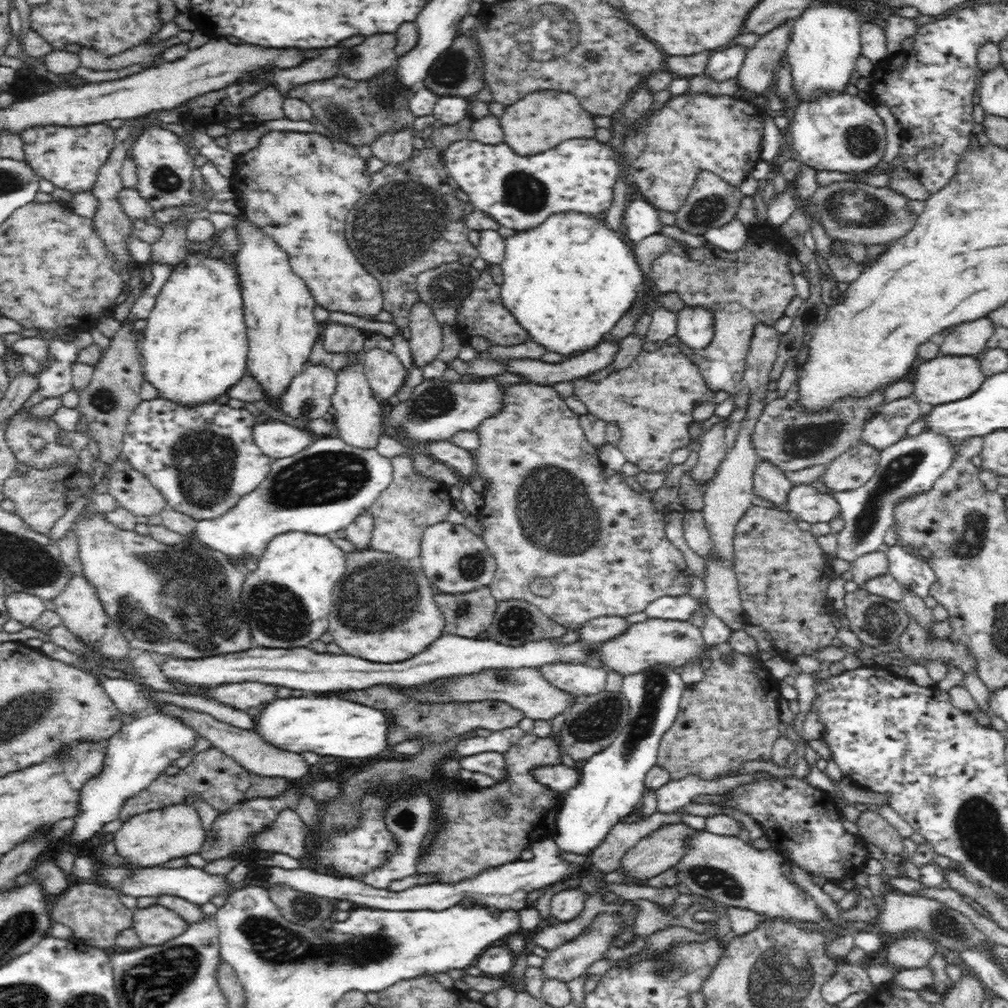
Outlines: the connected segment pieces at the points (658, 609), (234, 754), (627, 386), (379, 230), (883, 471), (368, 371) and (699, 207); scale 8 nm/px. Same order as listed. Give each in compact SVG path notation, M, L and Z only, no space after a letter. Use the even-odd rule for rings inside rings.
M690 595L661 596L644 607L644 614L649 619L688 621L688 619L704 608L704 601L694 600Z
M158 706L162 711L174 713L178 717L182 717L186 723L194 725L198 729L198 733L212 744L212 747L222 750L227 756L230 756L234 761L237 761L246 771L251 774L259 775L260 777L282 778L286 780L299 780L308 774L310 766L306 763L301 754L282 750L266 741L260 733L250 732L236 728L228 723L220 722L213 716L206 713L195 712L188 708L178 708L177 706Z
M664 346L656 351L641 350L636 360L622 372L608 374L598 382L592 382L588 377L576 378L572 381L574 395L578 395L578 400L587 407L588 414L618 423L621 430L618 448L630 464L642 472L661 472L670 462L673 451L689 444L689 425L693 421L694 410L705 403L716 406L718 392L708 387L694 361L679 346Z
M467 116L463 118L460 122L453 125L443 125L440 128L434 129L429 138L432 139L431 148L424 148L420 151L418 156L410 157L408 160L401 163L388 163L385 164L384 168L379 172L371 174L371 184L368 188L368 192L356 203L356 206L352 208L346 217L346 241L350 245L350 249L354 252L357 257L358 262L365 267L365 270L372 274L376 279L379 280L381 285L381 290L383 293L383 310L390 312L392 314L392 324L396 327L403 328L408 326L411 320L410 312L415 308L417 303L420 303L419 293L417 292L417 287L415 286L416 278L424 272L439 268L440 266L446 264L460 263L462 265L468 265L478 257L477 247L472 245L472 243L466 241L466 233L468 228L463 219L466 217L464 214L465 203L460 199L456 198L453 193L453 188L448 184L448 173L442 164L442 152L454 142L460 142L462 140L471 140L471 128L474 118L472 116Z
M925 428L916 436L906 436L882 449L880 464L874 476L852 492L833 490L830 496L836 499L844 517L844 528L835 537L838 539L837 556L853 563L863 554L874 552L882 546L886 532L897 524L896 508L906 500L925 495L951 466L956 454L952 446L942 436L927 432Z
M370 348L363 350L359 359L371 390L379 400L394 396L404 384L406 370L393 352Z
M701 172L697 178L697 183L694 184L692 190L688 193L684 204L673 212L676 218L674 226L686 234L702 236L708 230L721 227L736 217L736 212L743 196L744 194L739 188L730 186L717 174Z

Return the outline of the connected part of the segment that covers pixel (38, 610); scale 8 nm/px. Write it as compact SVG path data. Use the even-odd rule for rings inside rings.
M8 592L5 605L10 618L18 620L26 628L38 622L38 618L48 609L46 600L26 592Z

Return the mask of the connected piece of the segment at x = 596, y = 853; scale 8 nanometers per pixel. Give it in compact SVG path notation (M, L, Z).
M657 811L641 820L634 821L634 824L616 824L604 837L602 844L592 850L590 854L592 868L605 875L614 872L624 853L640 839L648 837L665 825L680 825L683 817L687 815L690 815L687 811L670 813Z

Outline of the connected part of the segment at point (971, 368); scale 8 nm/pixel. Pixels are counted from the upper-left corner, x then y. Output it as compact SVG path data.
M942 354L932 360L918 361L910 370L908 378L912 383L913 397L925 407L936 407L963 400L977 392L979 386L985 381L979 369L978 357Z

